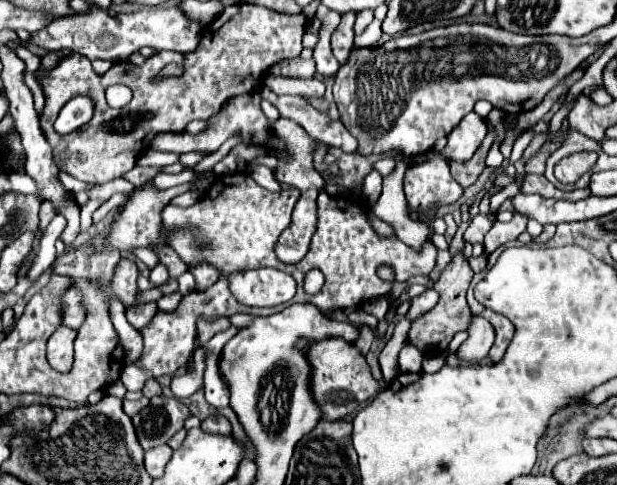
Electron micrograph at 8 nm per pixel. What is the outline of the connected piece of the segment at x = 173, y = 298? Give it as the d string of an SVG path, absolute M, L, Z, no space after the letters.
M179 292L163 294L163 296L157 300L157 306L159 306L159 308L163 308L163 310L167 310L167 312L171 312L171 310L175 310L175 308L177 308L179 300L181 300L181 294L179 294Z

